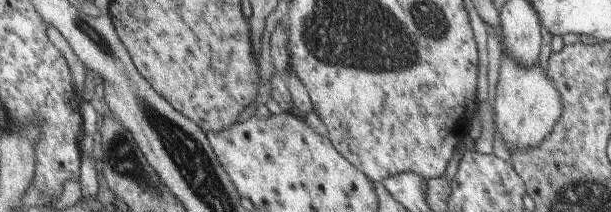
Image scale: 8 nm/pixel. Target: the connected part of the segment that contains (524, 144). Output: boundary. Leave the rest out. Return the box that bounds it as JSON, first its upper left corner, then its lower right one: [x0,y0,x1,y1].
[493,45,560,151]

